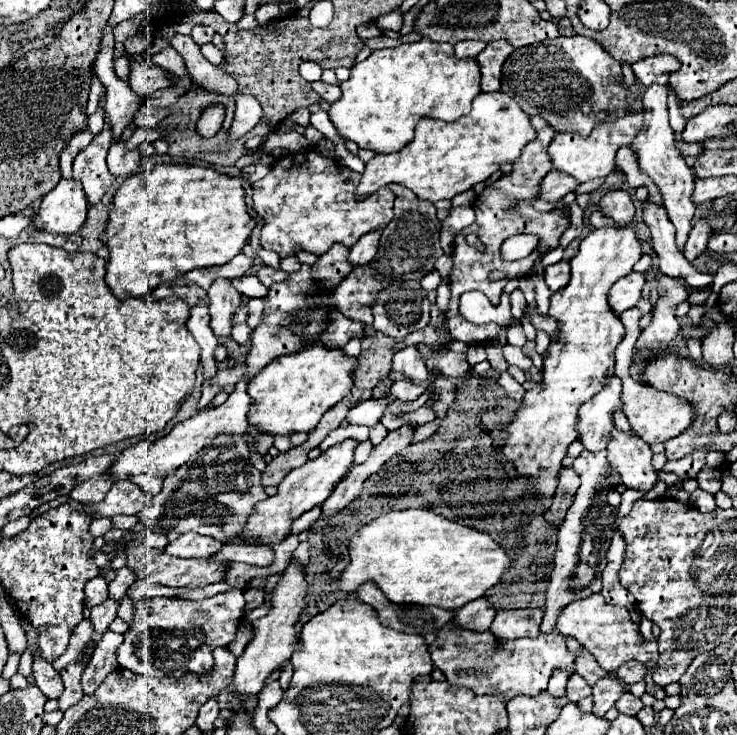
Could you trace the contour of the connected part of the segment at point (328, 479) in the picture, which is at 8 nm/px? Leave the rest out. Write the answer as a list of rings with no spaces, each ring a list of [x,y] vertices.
[[[354,438],[342,440],[334,446],[330,446],[328,450],[320,452],[318,458],[308,460],[304,466],[294,468],[280,484],[278,484],[278,494],[258,502],[248,518],[248,524],[242,532],[244,538],[248,540],[256,540],[262,544],[278,544],[282,542],[288,532],[290,532],[290,524],[294,518],[298,518],[300,514],[312,510],[314,506],[322,504],[334,490],[334,486],[346,476],[346,472],[354,466],[354,450],[356,450],[358,442]]]

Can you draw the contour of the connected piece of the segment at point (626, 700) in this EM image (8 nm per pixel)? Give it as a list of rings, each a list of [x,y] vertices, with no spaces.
[[[626,692],[626,694],[622,694],[622,696],[620,696],[620,700],[616,702],[616,708],[618,708],[618,712],[620,712],[620,714],[636,716],[636,714],[644,708],[644,704],[642,704],[642,700],[640,700],[640,698],[636,698],[634,694]]]

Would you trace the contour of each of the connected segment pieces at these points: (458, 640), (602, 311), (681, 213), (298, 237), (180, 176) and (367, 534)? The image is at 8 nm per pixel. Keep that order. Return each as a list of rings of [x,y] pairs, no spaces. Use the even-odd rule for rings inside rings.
[[[452,620],[440,630],[440,636],[430,644],[432,662],[446,676],[452,686],[466,686],[478,694],[498,694],[506,702],[518,694],[534,696],[546,690],[546,684],[556,668],[574,672],[574,652],[566,648],[560,632],[540,634],[538,638],[516,638],[496,640],[488,632],[468,632],[466,628],[452,628]]]
[[[610,190],[600,198],[600,212],[614,220],[614,228],[604,226],[598,230],[592,230],[586,238],[582,238],[576,256],[570,260],[572,272],[570,282],[560,288],[560,292],[554,292],[550,298],[550,314],[562,322],[558,340],[552,340],[544,358],[544,380],[526,392],[524,402],[520,410],[516,412],[514,420],[508,424],[508,440],[504,442],[502,452],[510,462],[514,462],[520,476],[528,476],[534,486],[532,492],[536,496],[542,496],[546,500],[546,506],[550,504],[550,498],[558,486],[558,472],[562,468],[562,460],[568,456],[568,444],[578,440],[576,436],[576,424],[578,424],[578,408],[588,402],[600,388],[606,384],[606,376],[614,372],[614,350],[624,338],[624,324],[616,312],[612,312],[608,304],[608,290],[612,284],[632,272],[632,266],[640,260],[642,248],[636,238],[636,232],[632,230],[632,220],[636,216],[636,206],[632,204],[628,190]]]
[[[652,84],[652,86],[646,88],[646,92],[642,96],[642,102],[644,102],[644,108],[646,108],[644,126],[636,134],[632,146],[638,148],[640,170],[654,180],[654,184],[658,186],[658,190],[662,194],[662,202],[668,210],[668,218],[676,226],[676,246],[678,246],[680,252],[684,252],[684,244],[686,244],[688,232],[692,228],[692,218],[694,218],[694,210],[696,210],[696,206],[690,202],[692,188],[694,188],[694,174],[692,174],[692,168],[686,164],[686,160],[680,156],[680,152],[672,146],[676,136],[674,136],[674,132],[668,124],[666,98],[668,98],[668,86]]]
[[[306,148],[296,154],[286,154],[272,164],[272,170],[258,182],[252,184],[254,190],[254,210],[262,216],[262,246],[274,250],[284,258],[286,254],[294,254],[296,250],[306,250],[316,256],[328,252],[334,242],[342,242],[344,246],[352,246],[362,234],[370,230],[384,228],[392,220],[392,206],[394,206],[394,192],[388,188],[380,188],[364,200],[354,198],[354,190],[360,182],[360,174],[352,172],[350,168],[330,162],[328,156],[318,152],[316,148]]]
[[[156,164],[146,174],[126,178],[114,194],[106,228],[106,246],[110,248],[106,284],[114,296],[120,300],[150,296],[158,284],[170,282],[188,270],[230,262],[244,248],[254,228],[254,220],[246,212],[242,182],[242,176],[228,176],[212,168],[192,164]]]
[[[424,508],[394,510],[382,514],[370,524],[362,526],[348,544],[350,566],[342,572],[340,588],[354,592],[362,582],[374,580],[378,588],[386,594],[388,600],[396,604],[420,604],[420,606],[438,606],[444,610],[462,608],[464,604],[484,596],[492,586],[496,586],[504,572],[510,568],[510,558],[506,550],[490,538],[488,532],[458,524],[444,516],[434,514]]]

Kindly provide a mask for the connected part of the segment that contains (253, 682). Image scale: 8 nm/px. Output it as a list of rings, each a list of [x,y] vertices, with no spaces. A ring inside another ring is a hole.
[[[290,560],[290,566],[280,574],[280,582],[276,584],[276,590],[272,596],[272,610],[264,618],[258,618],[256,622],[252,622],[254,636],[248,642],[244,654],[236,660],[234,680],[230,684],[232,692],[238,692],[240,696],[246,696],[246,694],[256,696],[264,688],[264,678],[270,672],[274,672],[276,668],[282,668],[284,662],[290,660],[290,656],[298,644],[294,624],[298,622],[298,616],[304,608],[304,594],[306,594],[304,570]]]

